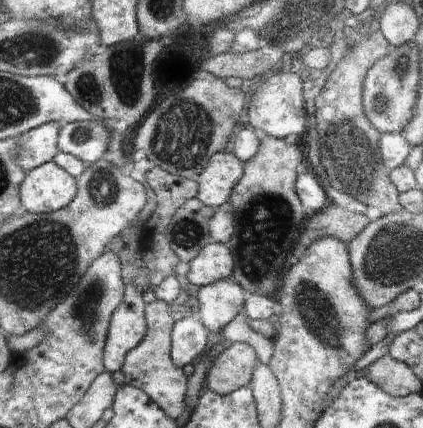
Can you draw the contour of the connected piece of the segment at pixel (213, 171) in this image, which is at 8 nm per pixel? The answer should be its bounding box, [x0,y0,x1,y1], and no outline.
[195,151,244,208]

